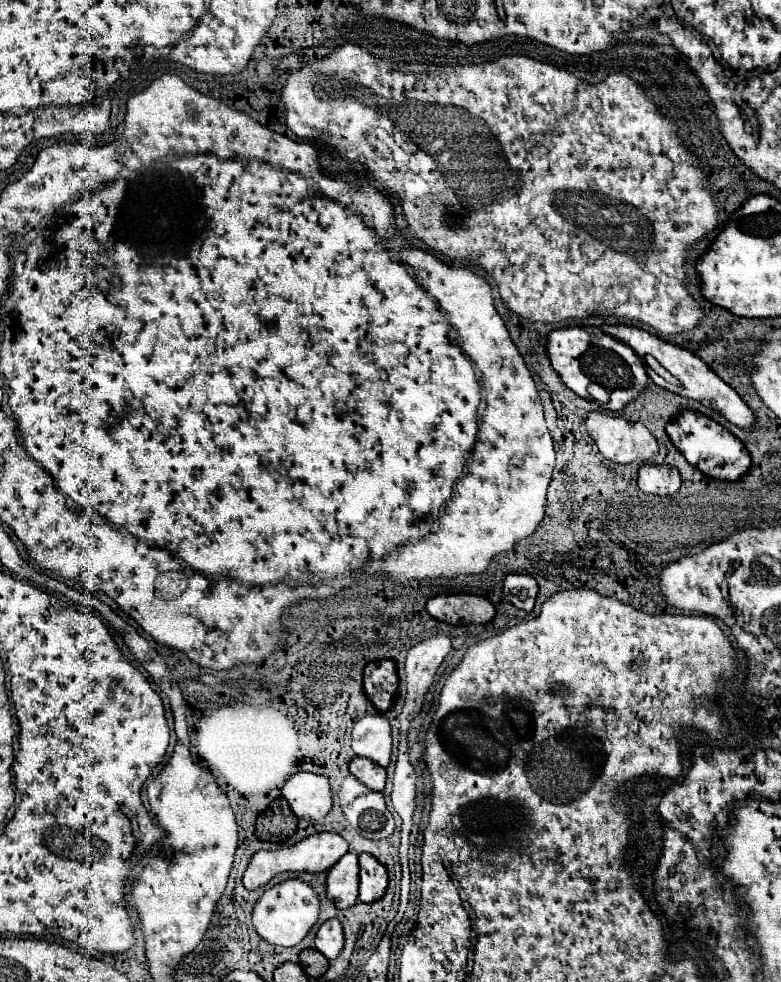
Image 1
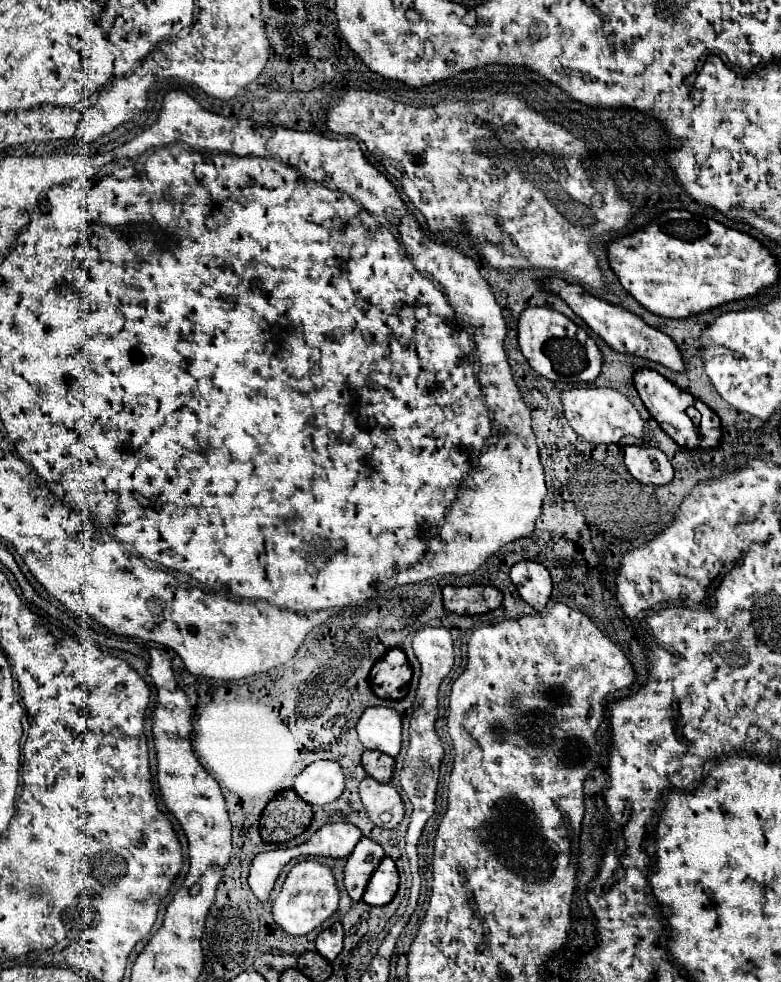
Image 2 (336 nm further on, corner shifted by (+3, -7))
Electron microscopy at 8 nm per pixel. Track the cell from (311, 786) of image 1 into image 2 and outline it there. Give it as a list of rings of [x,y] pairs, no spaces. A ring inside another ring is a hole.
[[[318,760],[294,780],[296,794],[310,806],[326,806],[344,790],[344,774],[338,762]]]

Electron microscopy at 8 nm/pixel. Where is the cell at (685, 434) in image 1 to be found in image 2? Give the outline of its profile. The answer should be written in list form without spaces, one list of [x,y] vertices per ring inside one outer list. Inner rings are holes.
[[[638,370],[636,376],[634,376],[634,386],[644,402],[644,406],[648,408],[648,412],[652,414],[652,418],[660,424],[660,428],[682,448],[688,448],[688,450],[696,450],[696,448],[702,448],[702,450],[712,450],[720,444],[720,438],[722,438],[722,426],[720,426],[720,418],[708,408],[704,406],[704,402],[692,398],[688,392],[682,392],[678,390],[672,382],[668,382],[664,376],[660,376],[658,372],[654,370]],[[688,408],[694,408],[700,412],[700,420],[694,420],[690,414],[688,414]]]

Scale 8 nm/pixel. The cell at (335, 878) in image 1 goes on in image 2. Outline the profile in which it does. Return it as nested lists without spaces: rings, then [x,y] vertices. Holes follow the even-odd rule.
[[[362,838],[354,852],[348,856],[348,862],[344,866],[344,886],[352,902],[362,900],[366,882],[370,880],[372,872],[384,858],[384,850],[370,838]]]

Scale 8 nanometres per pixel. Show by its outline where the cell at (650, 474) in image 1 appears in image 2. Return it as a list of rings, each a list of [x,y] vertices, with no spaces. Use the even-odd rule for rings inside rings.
[[[624,448],[624,464],[628,472],[642,484],[666,486],[674,478],[674,468],[666,454],[658,448]]]

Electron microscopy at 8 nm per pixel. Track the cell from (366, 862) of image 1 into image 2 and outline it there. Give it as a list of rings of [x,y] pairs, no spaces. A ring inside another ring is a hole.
[[[384,858],[376,872],[372,874],[362,900],[370,906],[384,906],[388,904],[398,890],[398,870],[392,858]]]

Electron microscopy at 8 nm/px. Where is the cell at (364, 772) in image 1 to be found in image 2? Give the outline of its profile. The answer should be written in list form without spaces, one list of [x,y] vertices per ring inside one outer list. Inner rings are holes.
[[[364,750],[362,754],[362,768],[366,770],[366,774],[378,782],[388,782],[394,770],[394,758],[380,754],[378,750]]]

